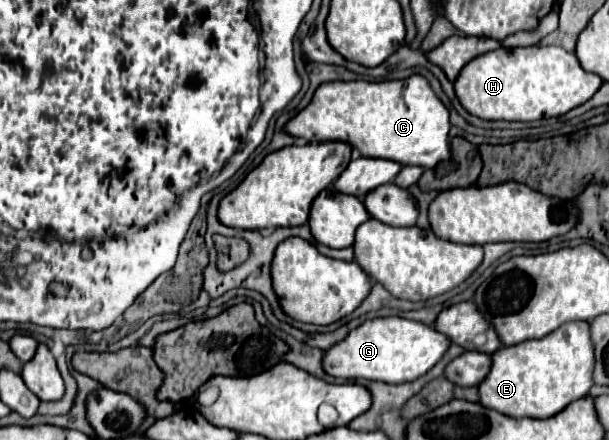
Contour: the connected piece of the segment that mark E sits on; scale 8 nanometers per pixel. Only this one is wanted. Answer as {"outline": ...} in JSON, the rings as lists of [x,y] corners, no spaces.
{"outline":[[[587,321],[563,323],[551,335],[503,347],[491,353],[491,373],[479,383],[479,403],[503,415],[547,419],[571,401],[585,397],[593,385],[593,343]]]}

